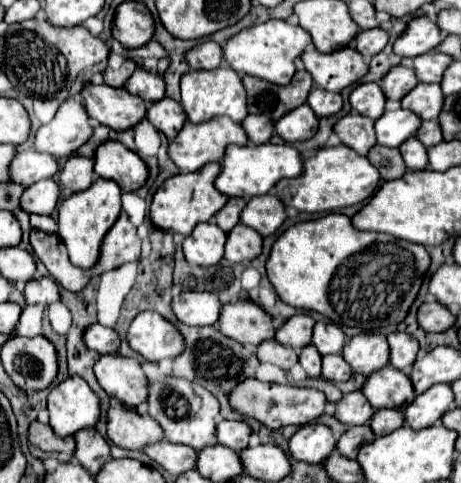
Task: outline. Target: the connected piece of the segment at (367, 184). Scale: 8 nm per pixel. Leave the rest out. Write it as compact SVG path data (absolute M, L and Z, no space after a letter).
M323 147L311 159L305 159L305 171L301 177L285 179L275 185L277 197L287 205L307 213L325 213L349 205L357 205L373 195L381 185L379 171L367 157L357 155L351 147Z

